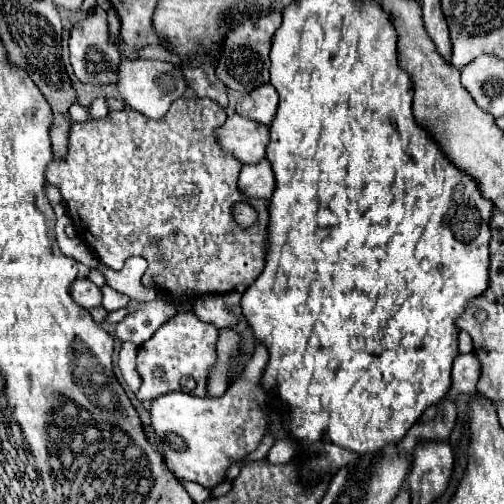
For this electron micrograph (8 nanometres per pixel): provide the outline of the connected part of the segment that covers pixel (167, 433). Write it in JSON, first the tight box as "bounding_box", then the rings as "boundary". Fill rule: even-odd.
{"bounding_box":[152,344,286,488],"boundary":[[[258,344],[246,364],[246,372],[220,398],[196,398],[188,392],[170,392],[152,402],[152,428],[156,438],[160,438],[160,452],[178,478],[214,488],[224,480],[232,464],[258,448],[270,424],[270,410],[286,412],[284,402],[260,386],[266,364],[268,350],[264,344]]]}

